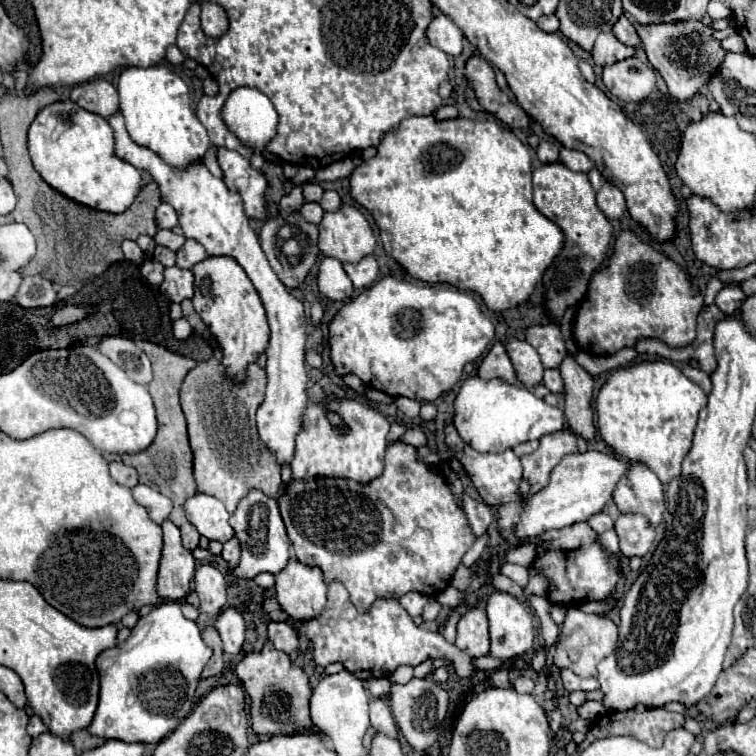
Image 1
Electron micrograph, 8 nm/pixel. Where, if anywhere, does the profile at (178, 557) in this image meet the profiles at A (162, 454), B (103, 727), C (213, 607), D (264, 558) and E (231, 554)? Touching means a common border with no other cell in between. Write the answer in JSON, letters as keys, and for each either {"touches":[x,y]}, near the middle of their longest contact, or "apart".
{"A":{"touches":[180,534]},"B":{"touches":[171,600]},"C":{"touches":[194,571]},"D":{"touches":[193,557]},"E":"apart"}

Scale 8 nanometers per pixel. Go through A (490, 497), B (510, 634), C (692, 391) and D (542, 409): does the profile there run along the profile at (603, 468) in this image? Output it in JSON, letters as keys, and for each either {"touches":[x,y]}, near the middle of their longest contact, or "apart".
{"A":{"touches":[516,523]},"B":"apart","C":{"touches":[621,458]},"D":"apart"}

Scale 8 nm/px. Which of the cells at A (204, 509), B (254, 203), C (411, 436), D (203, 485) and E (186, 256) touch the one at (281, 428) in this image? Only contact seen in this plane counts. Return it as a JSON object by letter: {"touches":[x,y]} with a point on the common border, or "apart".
{"A":"apart","B":{"touches":[238,194]},"C":"apart","D":{"touches":[256,425]},"E":{"touches":[199,243]}}

